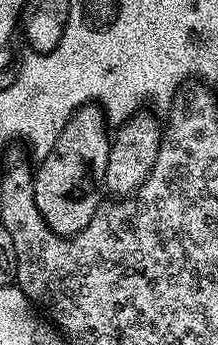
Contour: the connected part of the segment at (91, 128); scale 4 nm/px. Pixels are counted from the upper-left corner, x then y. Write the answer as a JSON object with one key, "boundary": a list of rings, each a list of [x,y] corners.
{"boundary":[[[82,104],[68,118],[64,130],[60,130],[56,146],[41,157],[39,164],[42,165],[37,165],[34,173],[34,201],[36,210],[40,210],[44,222],[57,236],[80,234],[103,203],[111,139],[112,132],[102,107]]]}

